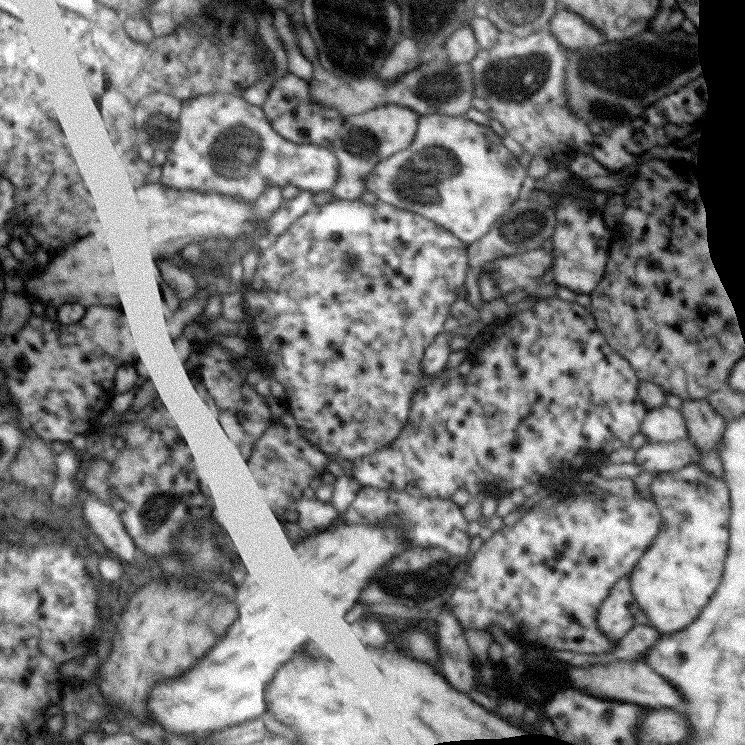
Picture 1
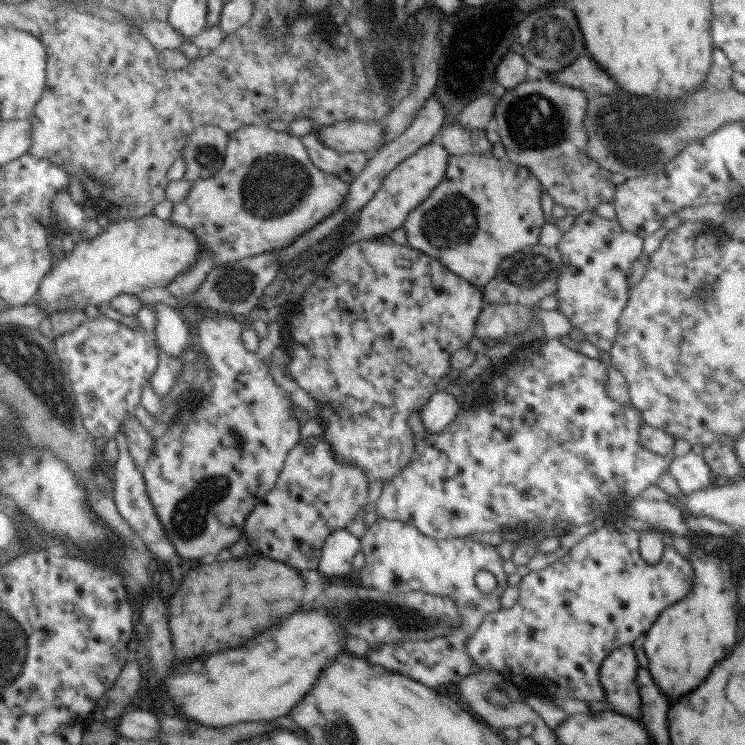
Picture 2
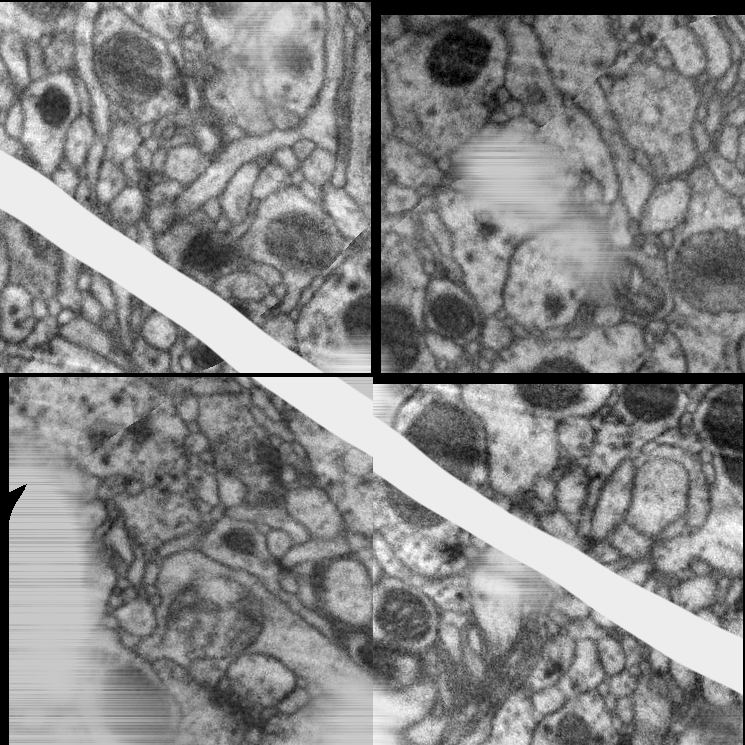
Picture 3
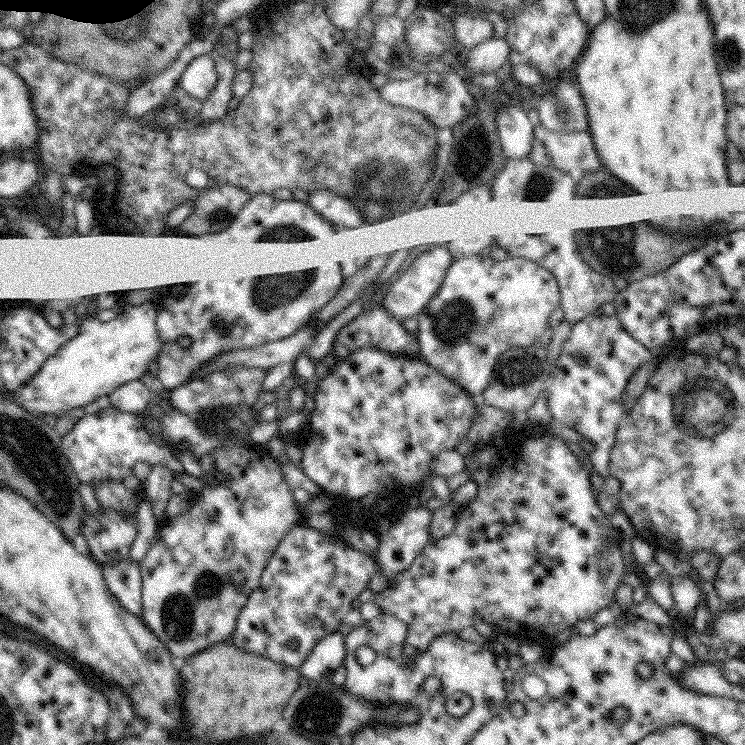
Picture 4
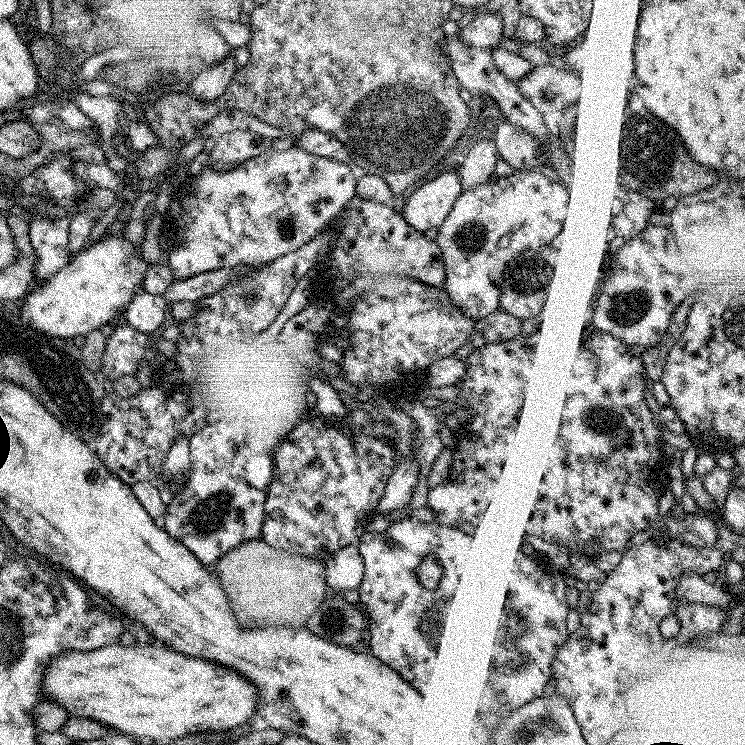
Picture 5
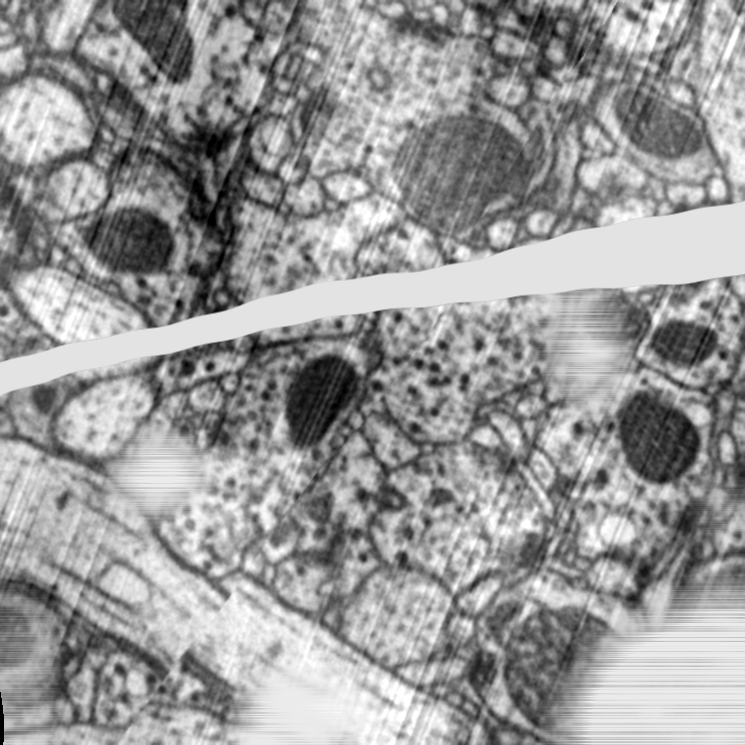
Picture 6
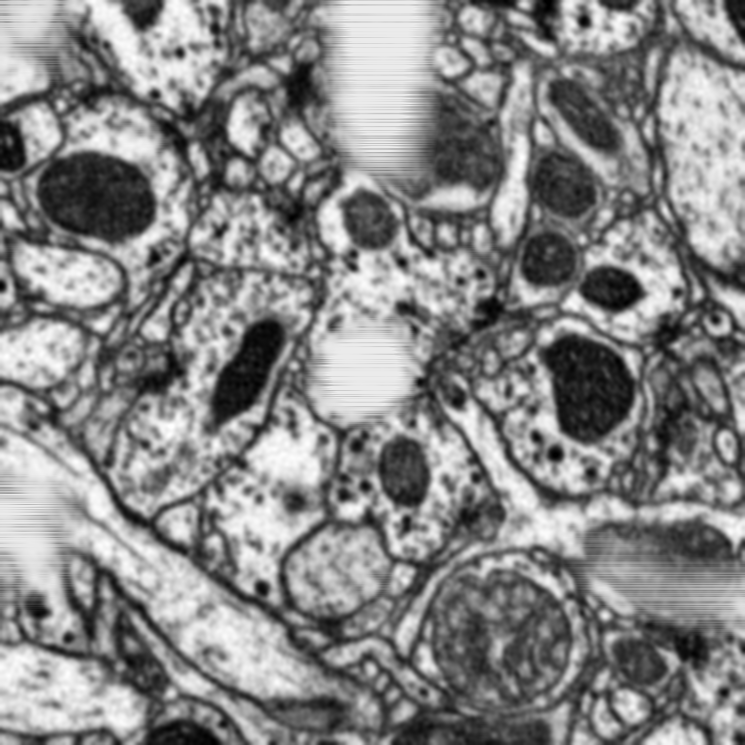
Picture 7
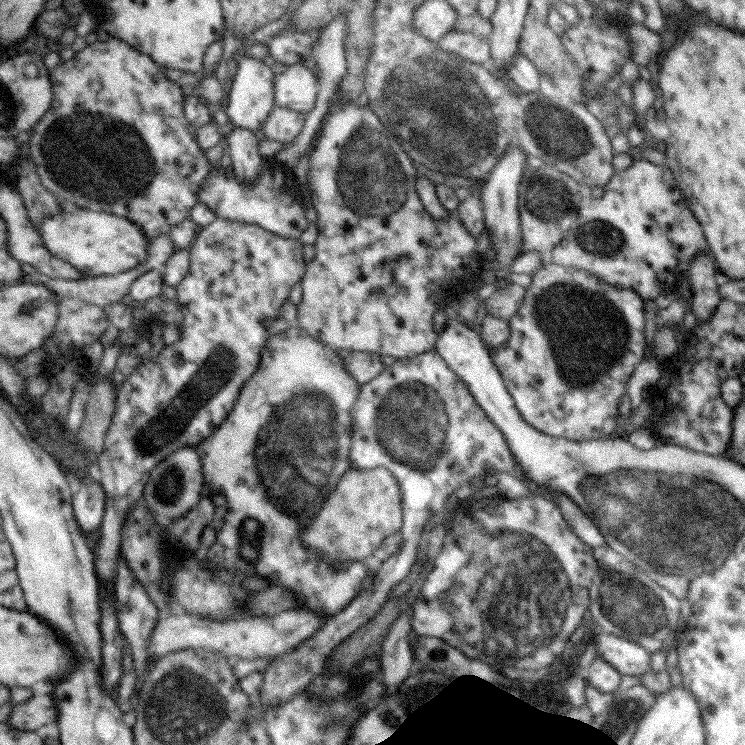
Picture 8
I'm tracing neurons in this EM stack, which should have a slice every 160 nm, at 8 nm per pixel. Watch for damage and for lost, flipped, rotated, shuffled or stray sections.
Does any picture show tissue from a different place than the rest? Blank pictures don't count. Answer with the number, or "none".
3

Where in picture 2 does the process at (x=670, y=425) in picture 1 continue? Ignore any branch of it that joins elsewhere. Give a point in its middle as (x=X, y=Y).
(x=691, y=471)

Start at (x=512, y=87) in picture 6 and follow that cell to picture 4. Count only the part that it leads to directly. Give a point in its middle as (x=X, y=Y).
(x=487, y=58)

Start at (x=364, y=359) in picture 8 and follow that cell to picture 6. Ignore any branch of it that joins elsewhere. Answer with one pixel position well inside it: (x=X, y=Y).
(x=395, y=449)

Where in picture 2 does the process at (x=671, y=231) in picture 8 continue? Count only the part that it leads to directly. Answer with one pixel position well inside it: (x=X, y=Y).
(x=593, y=289)

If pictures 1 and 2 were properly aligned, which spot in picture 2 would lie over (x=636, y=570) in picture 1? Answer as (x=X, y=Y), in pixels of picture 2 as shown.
(x=649, y=616)

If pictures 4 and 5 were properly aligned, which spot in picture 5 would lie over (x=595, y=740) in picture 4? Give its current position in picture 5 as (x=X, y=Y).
(x=645, y=654)

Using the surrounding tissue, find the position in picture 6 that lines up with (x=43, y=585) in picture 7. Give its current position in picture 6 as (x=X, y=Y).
(x=104, y=669)

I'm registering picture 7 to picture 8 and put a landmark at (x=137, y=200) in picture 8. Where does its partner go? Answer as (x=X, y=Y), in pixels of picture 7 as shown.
(x=142, y=244)

